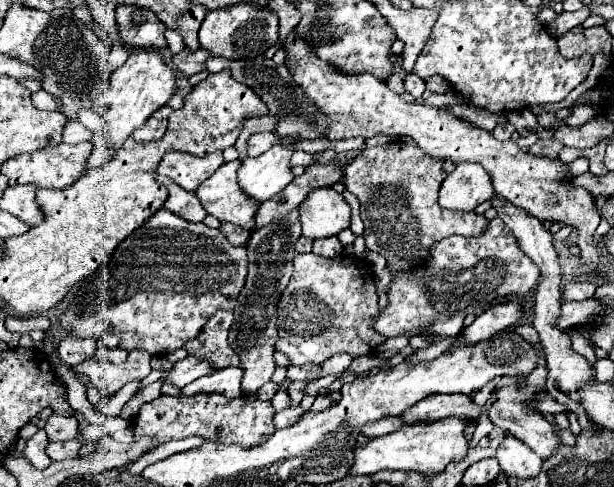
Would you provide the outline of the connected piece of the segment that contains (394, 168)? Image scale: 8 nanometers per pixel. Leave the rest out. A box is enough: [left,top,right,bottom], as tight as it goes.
[344,140,488,278]

